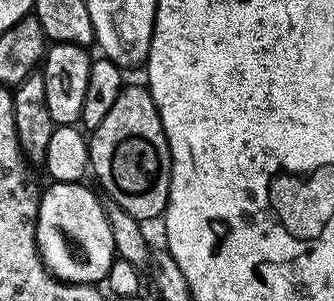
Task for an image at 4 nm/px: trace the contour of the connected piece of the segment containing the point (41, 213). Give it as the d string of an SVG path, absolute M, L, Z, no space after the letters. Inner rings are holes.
M53 181L50 182L49 185L48 188L45 187L42 190L40 207L37 209L36 243L37 250L40 251L41 261L54 277L59 278L61 281L71 282L72 285L97 285L98 283L104 282L111 271L111 263L117 257L117 251L115 241L112 239L112 233L109 230L108 219L106 219L99 201L97 203L96 195L88 189L88 184L78 183L76 181Z

